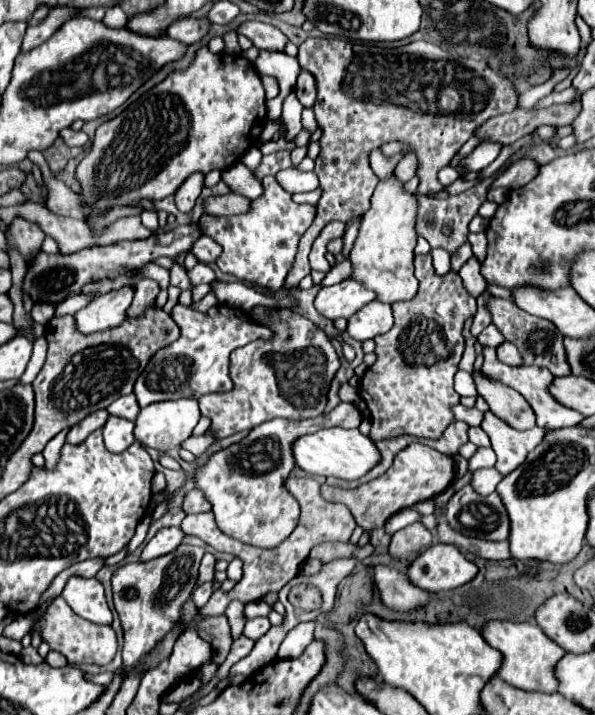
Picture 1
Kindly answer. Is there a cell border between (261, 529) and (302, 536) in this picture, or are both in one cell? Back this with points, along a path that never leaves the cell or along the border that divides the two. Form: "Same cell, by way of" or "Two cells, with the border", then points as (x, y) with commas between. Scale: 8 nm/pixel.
Two cells, with the border (211, 510), (216, 526), (225, 535), (258, 548), (275, 548), (291, 535), (300, 517), (299, 504), (285, 487), (285, 481), (290, 475)

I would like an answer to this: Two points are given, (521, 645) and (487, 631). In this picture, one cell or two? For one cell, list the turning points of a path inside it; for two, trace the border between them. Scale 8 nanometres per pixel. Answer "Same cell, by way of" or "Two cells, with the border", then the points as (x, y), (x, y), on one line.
Same cell, by way of (515, 641)

